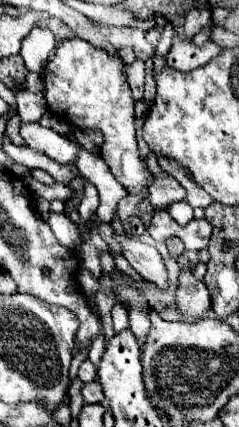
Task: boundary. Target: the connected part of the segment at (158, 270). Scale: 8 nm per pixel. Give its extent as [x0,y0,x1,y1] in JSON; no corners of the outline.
[115,234,169,290]

